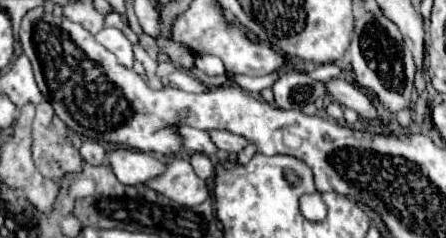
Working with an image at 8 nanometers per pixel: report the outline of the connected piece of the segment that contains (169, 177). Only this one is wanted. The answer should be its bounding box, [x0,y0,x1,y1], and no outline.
[144,157,208,207]

